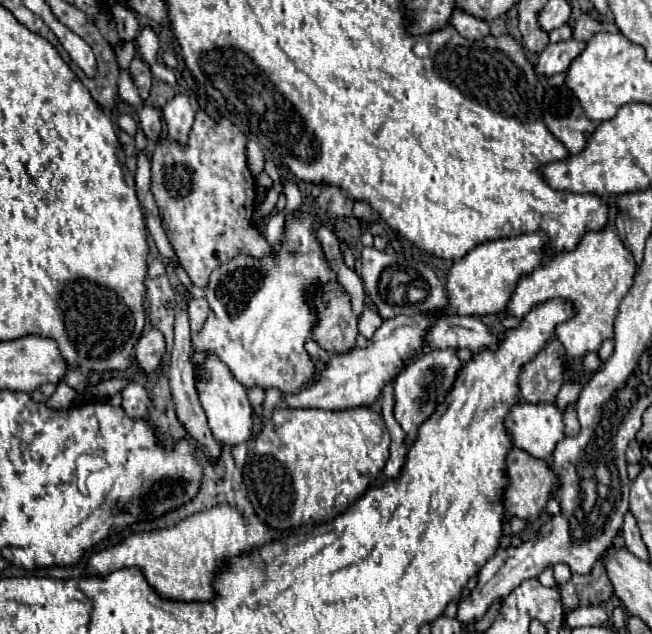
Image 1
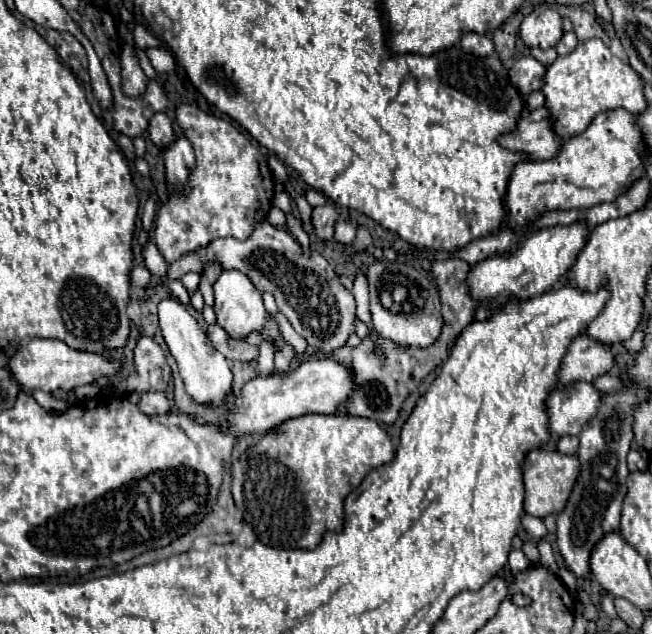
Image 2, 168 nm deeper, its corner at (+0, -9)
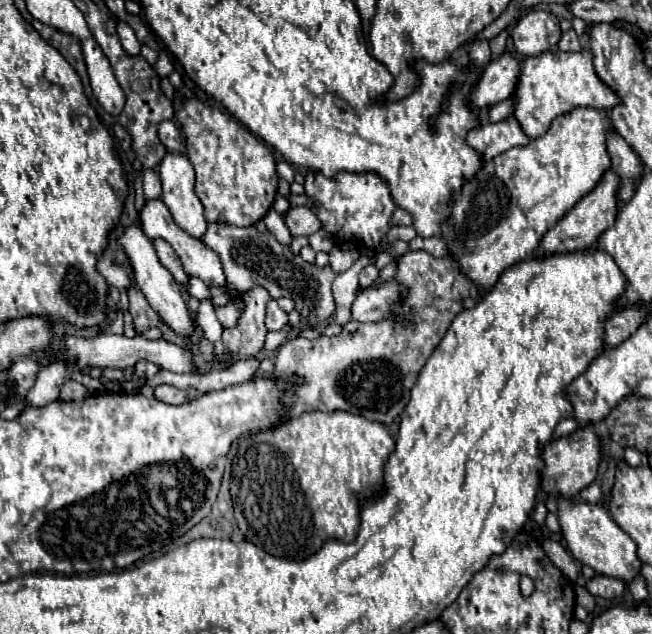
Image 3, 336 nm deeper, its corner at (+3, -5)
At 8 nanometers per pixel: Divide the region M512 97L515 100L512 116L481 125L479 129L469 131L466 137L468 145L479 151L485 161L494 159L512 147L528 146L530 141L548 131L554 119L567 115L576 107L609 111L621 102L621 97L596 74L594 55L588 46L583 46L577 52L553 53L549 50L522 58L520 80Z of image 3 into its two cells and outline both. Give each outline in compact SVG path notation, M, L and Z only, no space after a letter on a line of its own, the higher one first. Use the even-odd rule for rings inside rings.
M588 46L577 52L553 53L549 50L522 58L520 80L512 97L515 100L513 116L530 139L540 138L554 119L567 115L576 107L609 111L621 102L621 97L596 74L594 55Z
M512 115L503 121L486 123L479 129L469 131L466 141L470 147L482 154L485 161L489 161L512 147L528 146L533 139L528 137Z

